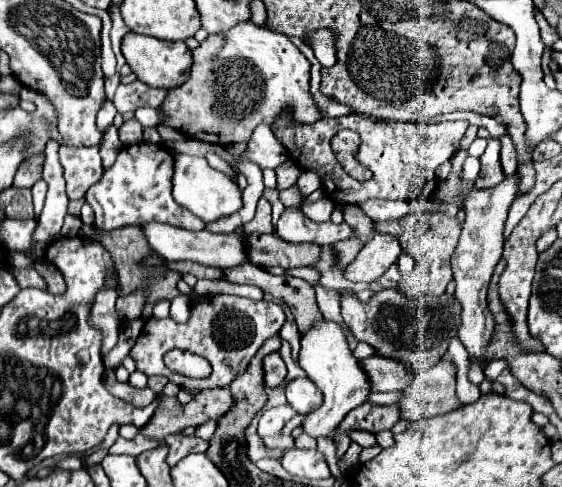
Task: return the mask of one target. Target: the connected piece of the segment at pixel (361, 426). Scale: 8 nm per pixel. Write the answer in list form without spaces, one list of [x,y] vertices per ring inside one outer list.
[[[372,402],[360,404],[356,410],[350,410],[348,416],[338,426],[338,432],[333,437],[335,444],[338,444],[338,458],[346,454],[346,448],[350,444],[348,430],[366,430],[377,434],[382,430],[390,430],[400,420],[400,406],[378,406]]]

